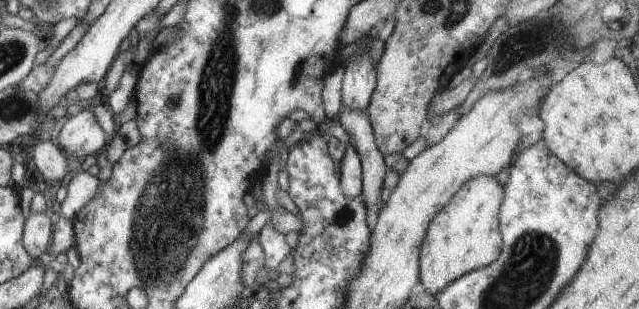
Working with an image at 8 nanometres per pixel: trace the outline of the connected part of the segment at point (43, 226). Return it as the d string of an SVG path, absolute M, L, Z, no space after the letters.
M31 213L25 220L22 242L32 258L49 258L53 228L54 225L51 224L47 214Z

